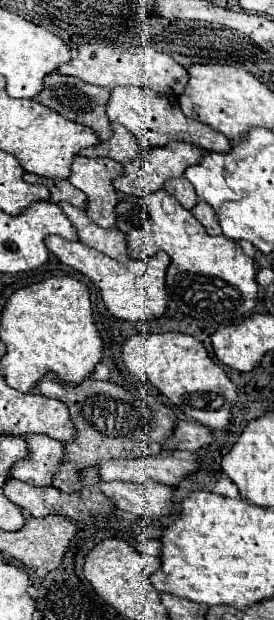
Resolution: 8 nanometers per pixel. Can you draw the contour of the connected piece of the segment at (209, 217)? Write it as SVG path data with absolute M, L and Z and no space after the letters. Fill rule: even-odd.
M199 201L191 213L203 223L203 227L205 227L205 231L207 231L209 235L221 235L219 219L217 219L217 215L213 213L213 207L211 207L211 205L207 205L205 201Z

